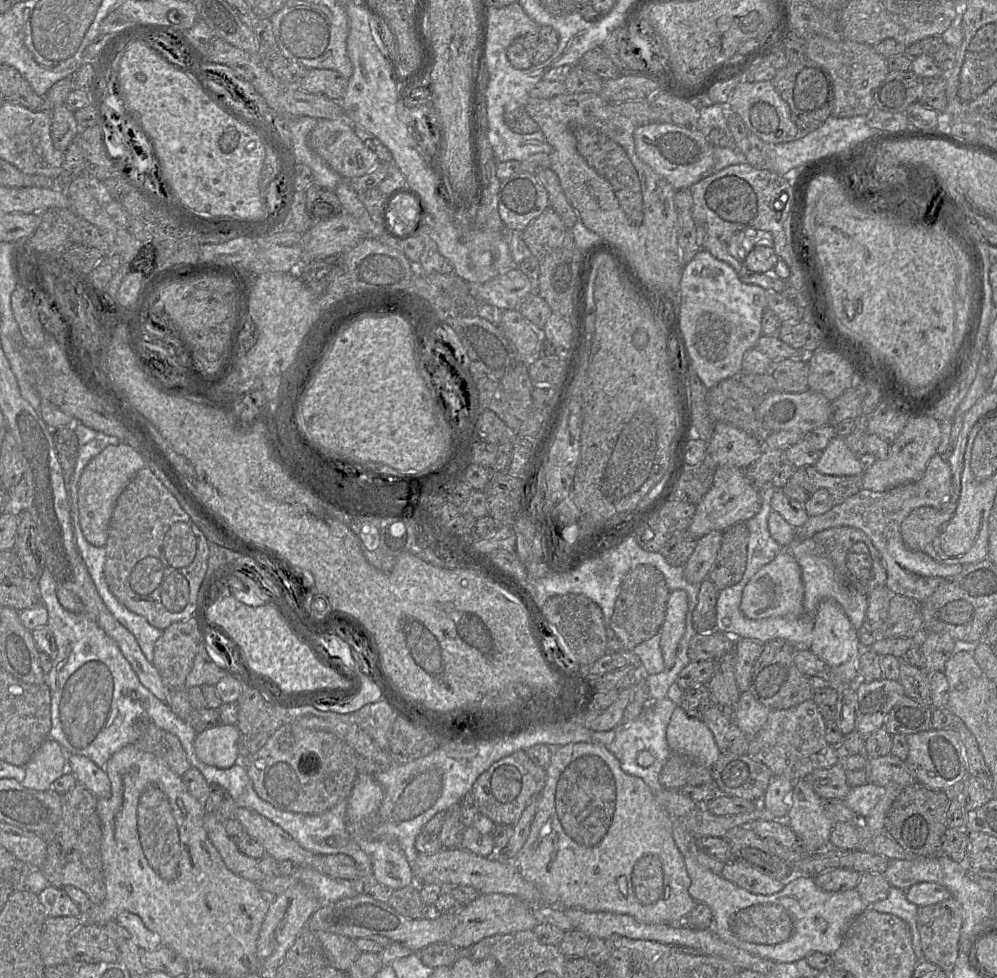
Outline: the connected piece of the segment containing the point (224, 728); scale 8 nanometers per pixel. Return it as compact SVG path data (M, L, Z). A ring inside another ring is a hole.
M218 723L196 734L194 748L203 763L218 768L230 768L240 761L237 725Z

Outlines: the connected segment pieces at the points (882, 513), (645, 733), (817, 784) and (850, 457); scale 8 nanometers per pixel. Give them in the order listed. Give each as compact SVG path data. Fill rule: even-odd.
M935 454L928 462L922 478L886 491L874 492L862 489L843 503L829 511L809 519L795 529L795 538L805 540L816 533L833 527L855 527L862 530L879 552L886 570L885 587L893 594L903 595L922 603L931 596L943 580L959 574L963 565L944 565L933 560L924 552L908 548L901 536L901 523L915 509L941 506L949 501L951 470L947 460Z
M668 698L651 701L636 720L627 726L618 725L613 729L616 731L615 738L607 747L618 759L620 766L625 773L641 778L654 793L664 789L659 781L659 775L665 762L672 753L667 744L666 730L676 706L677 705ZM644 749L650 750L654 755L654 762L648 768L641 767L637 763L637 755Z
M841 762L827 769L818 769L808 774L804 779L821 798L844 800L851 789Z
M838 435L830 440L814 467L825 475L849 476L863 474L860 459L850 451L845 438Z

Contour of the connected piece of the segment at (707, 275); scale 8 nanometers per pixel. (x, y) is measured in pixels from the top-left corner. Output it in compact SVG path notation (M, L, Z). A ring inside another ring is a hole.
M701 249L682 270L679 288L679 324L692 368L703 385L710 389L722 380L738 377L744 354L762 336L761 319L767 308L768 292L743 283L726 262Z

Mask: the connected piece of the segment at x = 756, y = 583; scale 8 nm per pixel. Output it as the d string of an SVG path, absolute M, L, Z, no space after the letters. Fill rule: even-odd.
M786 550L761 567L743 588L740 609L752 620L768 617L798 617L803 611L804 585L801 568L795 558Z

